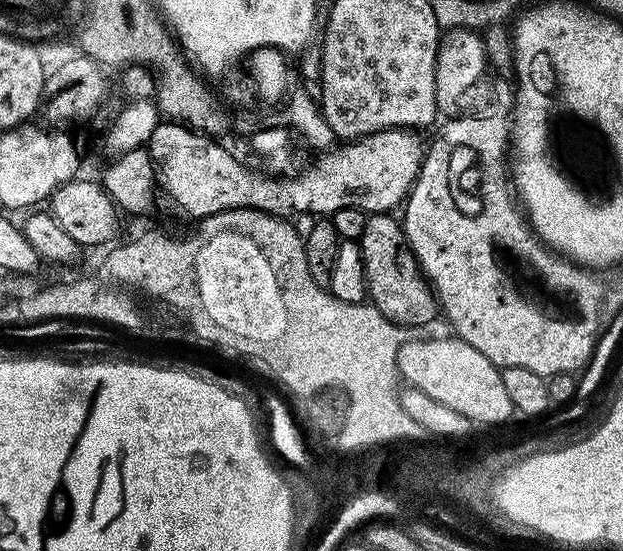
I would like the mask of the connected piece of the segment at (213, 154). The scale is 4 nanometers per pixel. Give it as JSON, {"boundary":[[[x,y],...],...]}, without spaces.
{"boundary":[[[173,120],[159,123],[156,132],[150,137],[148,149],[154,162],[156,182],[161,193],[163,190],[174,201],[175,208],[186,218],[201,220],[225,210],[254,209],[278,218],[289,219],[300,213],[333,216],[340,208],[356,208],[367,215],[397,211],[397,206],[399,209],[405,203],[414,181],[418,179],[422,159],[426,156],[428,146],[425,141],[422,143],[422,136],[417,130],[405,128],[366,134],[362,138],[355,138],[337,148],[319,153],[315,157],[318,159],[295,178],[263,173],[261,169],[236,159],[231,152],[226,152],[217,137],[202,134],[189,125]]]}

